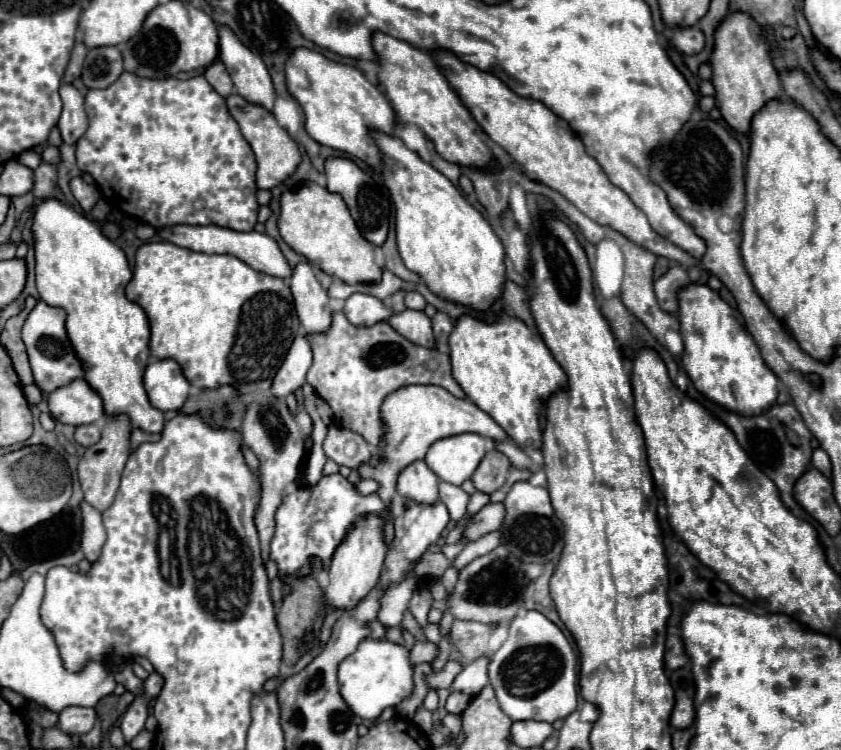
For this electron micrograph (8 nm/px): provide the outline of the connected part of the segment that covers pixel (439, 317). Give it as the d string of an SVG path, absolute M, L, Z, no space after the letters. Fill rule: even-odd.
M436 312L432 318L432 328L434 328L434 336L438 340L438 344L446 344L448 342L448 334L454 326L454 320L446 314L446 312Z

